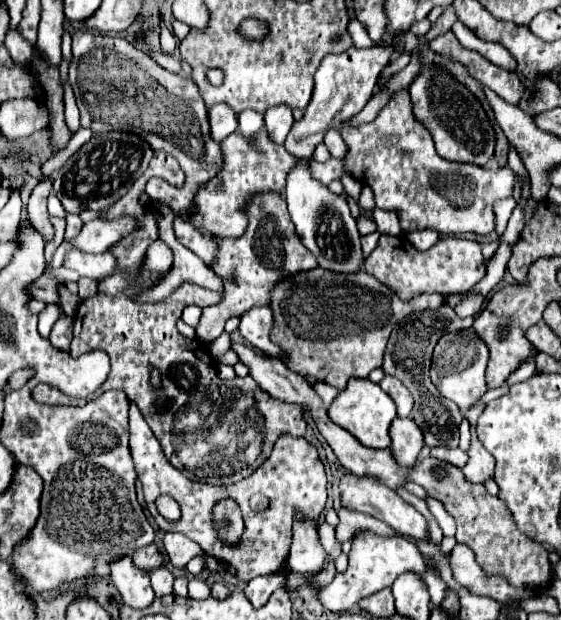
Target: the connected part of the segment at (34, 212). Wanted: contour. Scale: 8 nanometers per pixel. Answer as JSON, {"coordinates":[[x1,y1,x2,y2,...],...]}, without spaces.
{"coordinates":[[42,181,34,187,28,203,28,217,32,219,32,225,36,227,38,233,42,233,44,241,54,239,54,227,50,223,50,215,46,211,46,199,48,193,52,191,52,181]]}

